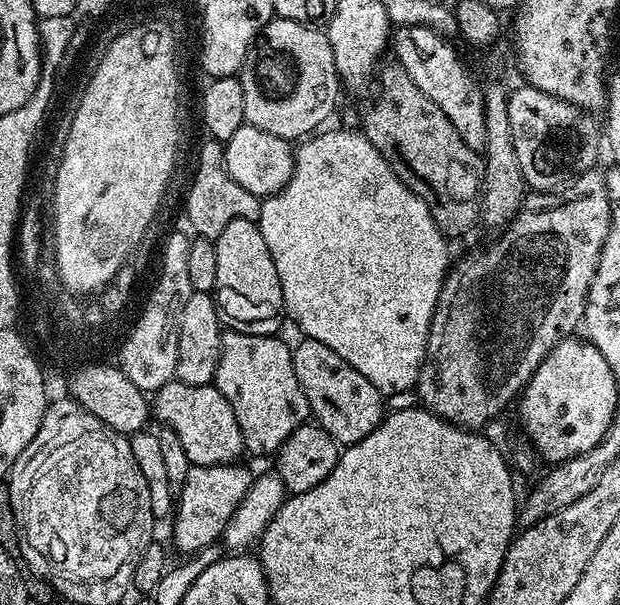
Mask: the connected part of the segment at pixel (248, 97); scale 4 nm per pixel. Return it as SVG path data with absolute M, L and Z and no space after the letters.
M276 17L261 30L256 41L250 45L239 78L243 85L243 113L246 124L290 141L304 140L325 125L320 123L328 121L329 114L337 107L337 94L343 91L342 81L335 69L335 57L331 53L328 34L317 25Z

